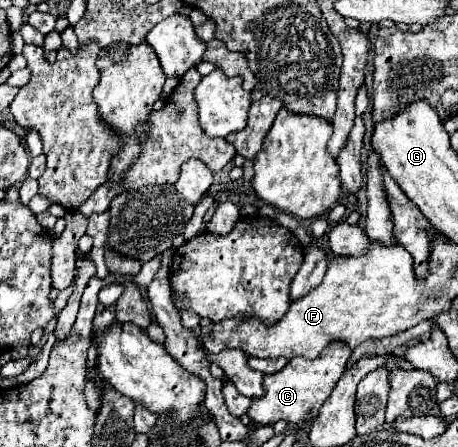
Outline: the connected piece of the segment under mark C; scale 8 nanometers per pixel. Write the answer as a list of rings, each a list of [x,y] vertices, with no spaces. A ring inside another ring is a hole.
[[[342,342],[328,344],[318,358],[306,360],[306,358],[292,358],[278,374],[264,376],[264,396],[252,398],[250,410],[246,416],[256,424],[274,424],[278,420],[286,422],[298,422],[302,418],[308,418],[308,414],[316,416],[322,402],[330,396],[336,382],[344,374],[344,366],[350,358],[352,350]]]

